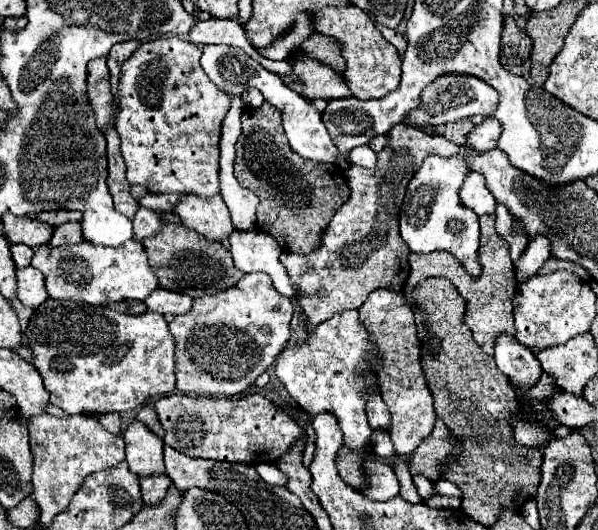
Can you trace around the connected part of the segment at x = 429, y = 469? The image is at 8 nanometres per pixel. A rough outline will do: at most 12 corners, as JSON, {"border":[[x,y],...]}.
{"border":[[438,418],[408,456],[410,474],[440,478],[440,464],[458,444]]}

